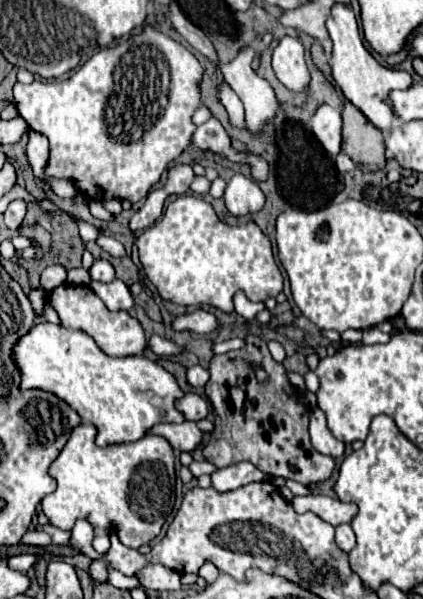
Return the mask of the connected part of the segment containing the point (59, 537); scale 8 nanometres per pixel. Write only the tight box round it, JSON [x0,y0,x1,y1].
[38,525,70,545]

